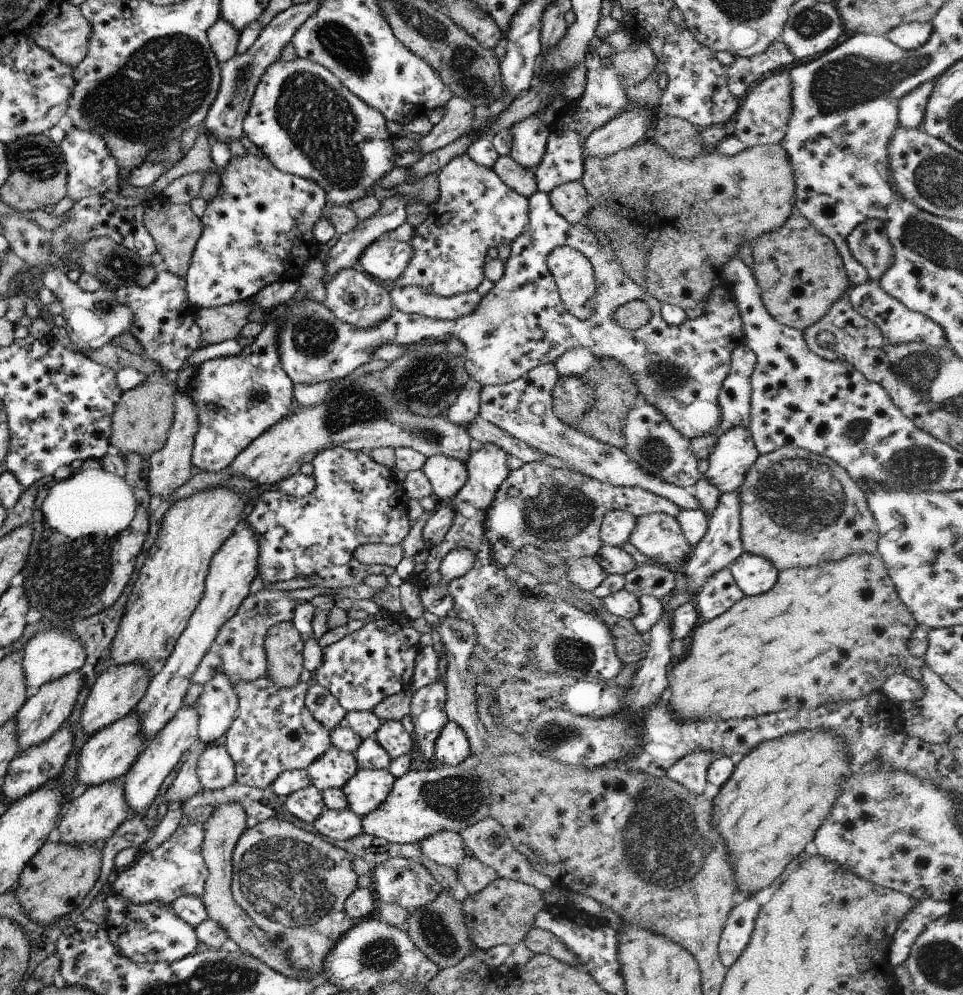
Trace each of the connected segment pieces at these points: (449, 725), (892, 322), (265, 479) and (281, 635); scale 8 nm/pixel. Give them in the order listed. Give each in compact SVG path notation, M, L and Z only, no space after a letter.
M448 720L435 739L433 756L443 765L457 767L469 755L470 748L465 733L455 722Z
M867 280L863 284L851 286L848 290L847 301L853 310L870 320L881 331L885 340L891 344L899 344L905 342L916 342L923 340L929 342L929 346L945 347L945 336L943 329L935 322L931 322L930 318L919 314L917 311L911 311L905 308L901 302L889 296L887 292L883 292L879 286L879 282L875 280Z
M360 374L359 380L341 377L331 382L331 388L316 406L293 405L285 418L273 424L247 445L228 464L229 474L240 477L241 487L252 484L273 486L279 480L297 474L299 466L311 462L322 450L346 446L353 450L379 447L411 448L423 456L445 455L465 462L470 436L465 428L455 426L446 416L419 416L397 404L378 376Z
M281 621L266 628L263 648L266 654L266 677L277 686L295 686L303 668L302 641L292 623Z

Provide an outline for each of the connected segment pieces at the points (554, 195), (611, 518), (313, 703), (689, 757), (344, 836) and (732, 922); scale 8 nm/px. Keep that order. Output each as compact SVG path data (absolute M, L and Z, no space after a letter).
M579 181L557 186L548 194L553 210L569 222L578 223L590 210L590 199Z
M611 510L605 513L600 524L599 538L603 544L621 547L628 541L629 534L635 526L635 517L629 513Z
M312 681L305 692L304 703L309 714L329 731L340 724L346 713L325 688Z
M695 750L673 762L665 770L667 778L671 778L681 787L687 788L693 794L702 794L705 790L706 770L709 763L715 758L715 754L705 752L705 750Z
M324 807L321 814L312 822L315 830L329 840L349 840L361 834L360 817L348 808L331 810Z
M755 894L738 899L729 912L721 930L717 952L721 964L728 969L743 952L754 930L754 922L759 912Z

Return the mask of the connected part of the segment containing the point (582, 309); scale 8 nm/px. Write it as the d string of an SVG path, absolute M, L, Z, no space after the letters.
M560 246L547 255L558 299L567 312L579 320L589 318L593 298L593 271L590 262L569 246Z

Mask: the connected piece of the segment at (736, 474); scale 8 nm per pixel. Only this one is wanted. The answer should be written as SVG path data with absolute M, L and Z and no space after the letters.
M733 426L725 432L717 432L716 437L717 442L715 442L711 454L706 458L707 469L702 476L707 478L719 490L720 494L737 492L743 478L745 478L747 469L755 462L759 454L753 444L748 428L743 428L743 426Z

